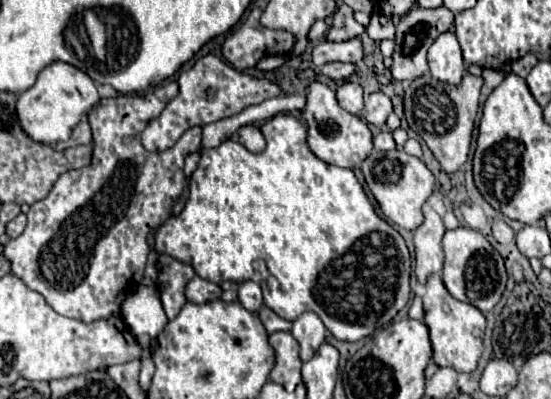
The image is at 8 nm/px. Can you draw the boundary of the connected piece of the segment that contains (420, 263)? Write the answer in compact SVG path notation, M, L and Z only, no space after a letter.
M423 206L425 222L415 230L415 274L421 284L431 274L439 274L443 270L443 248L441 238L445 234L445 226L441 216L429 206Z

